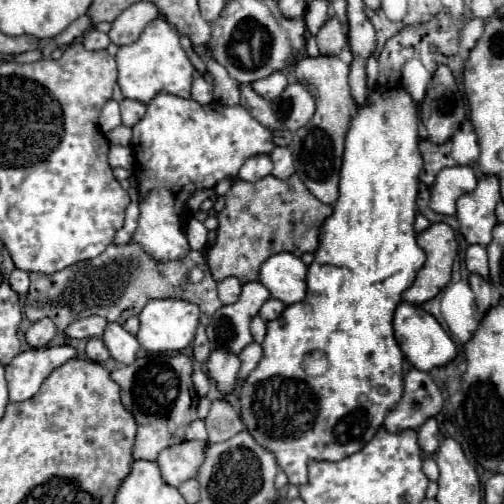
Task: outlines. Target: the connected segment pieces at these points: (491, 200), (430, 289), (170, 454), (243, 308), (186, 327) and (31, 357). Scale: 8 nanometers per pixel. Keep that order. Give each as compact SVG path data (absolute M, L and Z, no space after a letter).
M481 176L475 192L457 200L459 230L467 244L487 246L491 230L497 224L495 206L499 202L499 180L495 176Z
M431 224L417 236L417 244L423 248L427 260L411 288L403 292L409 304L423 304L435 298L449 284L451 266L457 256L455 232L447 224Z
M181 442L173 448L165 448L159 458L157 466L161 468L163 482L179 488L185 480L193 478L197 474L197 468L201 466L201 460L205 458L207 442Z
M261 282L243 284L241 296L235 304L221 306L207 324L207 338L213 350L225 350L239 354L253 342L249 324L261 306L269 300L269 290Z
M149 300L149 304L139 314L139 334L137 340L145 352L179 352L185 350L199 326L199 308L185 300Z
M47 346L37 350L27 350L15 356L5 366L5 380L9 384L9 400L21 402L35 396L41 388L41 382L67 360L77 358L75 348L71 346Z

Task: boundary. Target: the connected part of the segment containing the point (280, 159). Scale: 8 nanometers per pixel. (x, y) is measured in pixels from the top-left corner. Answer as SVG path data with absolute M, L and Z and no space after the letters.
M275 146L269 156L271 156L271 160L273 160L273 172L271 172L271 174L273 174L275 178L285 180L285 178L289 178L291 174L295 174L293 156L291 156L291 152L289 152L287 148Z

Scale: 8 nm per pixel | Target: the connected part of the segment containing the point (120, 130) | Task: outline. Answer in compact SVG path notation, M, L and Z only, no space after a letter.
M117 126L115 130L111 130L107 134L107 140L111 144L121 144L121 146L129 146L131 144L131 128L129 126Z

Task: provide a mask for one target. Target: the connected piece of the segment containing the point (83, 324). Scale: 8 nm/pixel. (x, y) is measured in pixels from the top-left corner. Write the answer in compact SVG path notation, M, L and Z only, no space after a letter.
M89 316L89 318L81 318L81 320L75 320L73 324L69 324L63 330L63 334L67 338L77 338L77 340L81 340L81 338L85 338L85 340L89 340L89 338L101 338L101 334L105 330L105 324L107 324L105 318L101 318L101 316Z

